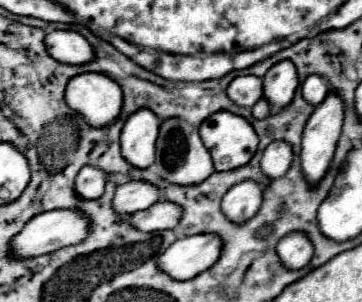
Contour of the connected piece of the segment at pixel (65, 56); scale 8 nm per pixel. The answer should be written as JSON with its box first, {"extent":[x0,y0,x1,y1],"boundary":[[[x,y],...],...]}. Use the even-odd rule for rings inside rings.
{"extent":[46,30,96,66],"boundary":[[[52,30],[46,36],[46,46],[50,50],[50,56],[58,62],[82,66],[86,62],[96,60],[92,46],[84,36],[72,30]]]}

